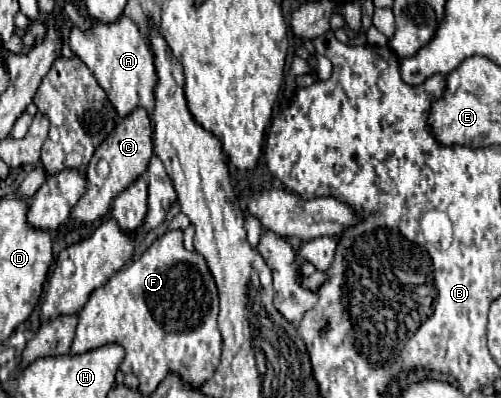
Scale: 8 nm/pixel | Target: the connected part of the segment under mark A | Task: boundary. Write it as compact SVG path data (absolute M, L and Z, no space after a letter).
M121 16L113 24L99 24L91 22L89 32L81 32L75 26L69 32L69 46L75 56L95 74L99 86L107 92L111 106L115 108L119 118L125 118L135 108L145 108L149 116L155 108L155 86L159 82L153 66L153 54L141 36L139 28L129 16Z

